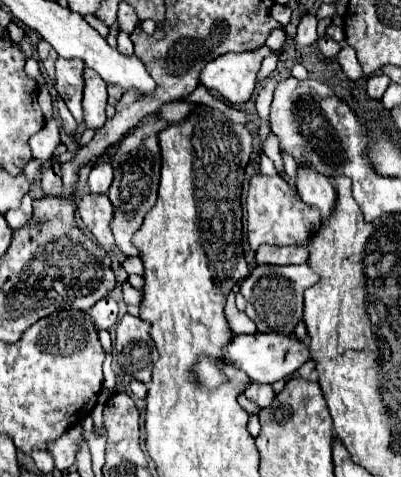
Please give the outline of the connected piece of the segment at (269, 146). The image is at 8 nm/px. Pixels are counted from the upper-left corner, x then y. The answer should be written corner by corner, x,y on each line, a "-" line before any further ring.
269,134
267,140
265,140
265,146
263,146
265,154
273,160
273,164
277,166
277,170
283,170
283,160
281,160
281,154
279,154
279,144
277,144
277,136

